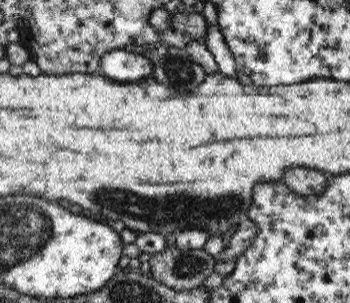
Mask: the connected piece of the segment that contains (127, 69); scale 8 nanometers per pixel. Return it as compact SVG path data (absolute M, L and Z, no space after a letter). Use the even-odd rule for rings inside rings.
M140 50L109 51L99 62L98 74L119 83L137 83L149 75L155 65Z

